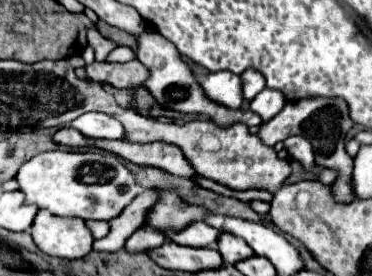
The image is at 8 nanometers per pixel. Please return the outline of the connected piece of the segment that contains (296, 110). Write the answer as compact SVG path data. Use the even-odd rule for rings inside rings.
M311 97L311 99L299 99L295 103L289 101L281 113L277 113L271 121L261 125L259 137L267 145L275 145L277 141L283 141L291 135L301 135L307 141L311 141L311 145L315 149L315 163L321 167L329 167L329 169L339 171L339 177L333 183L335 185L335 197L339 201L347 203L355 197L353 191L349 189L353 159L347 155L345 145L343 145L345 135L349 133L351 127L353 127L353 121L349 117L349 107L347 107L347 103L343 103L343 99L339 99L339 97Z

